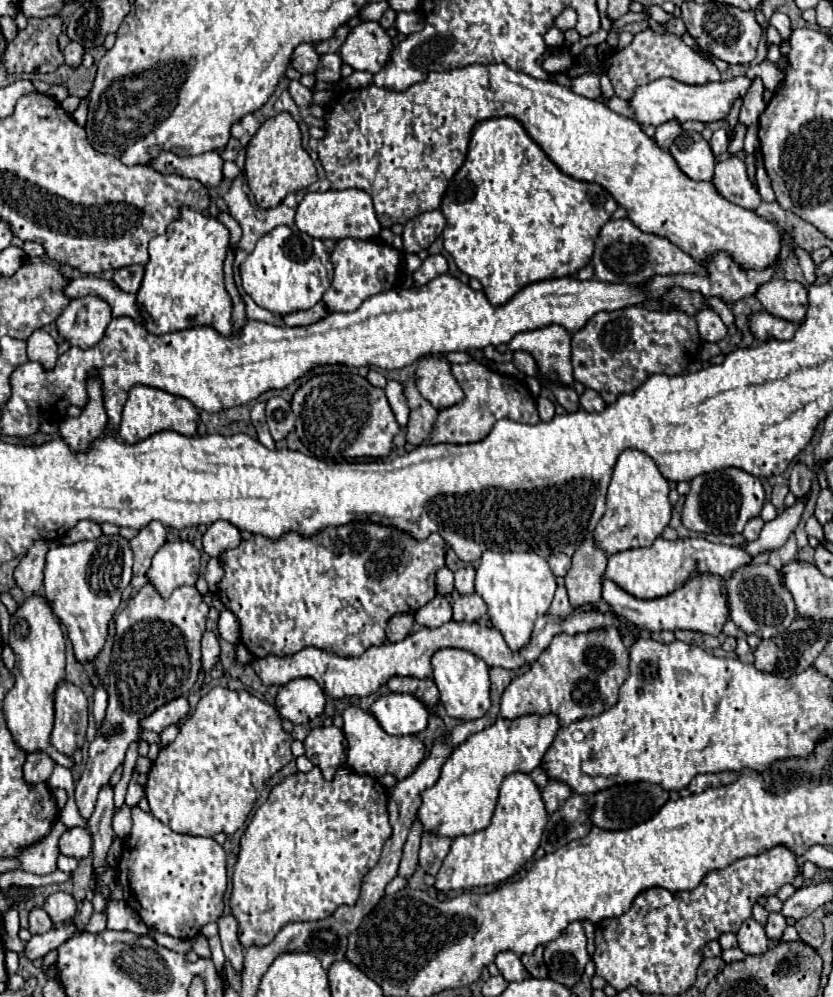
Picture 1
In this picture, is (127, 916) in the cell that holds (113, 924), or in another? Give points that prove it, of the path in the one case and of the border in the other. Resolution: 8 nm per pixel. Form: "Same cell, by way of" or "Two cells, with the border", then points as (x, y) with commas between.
Same cell, by way of (120, 922)

